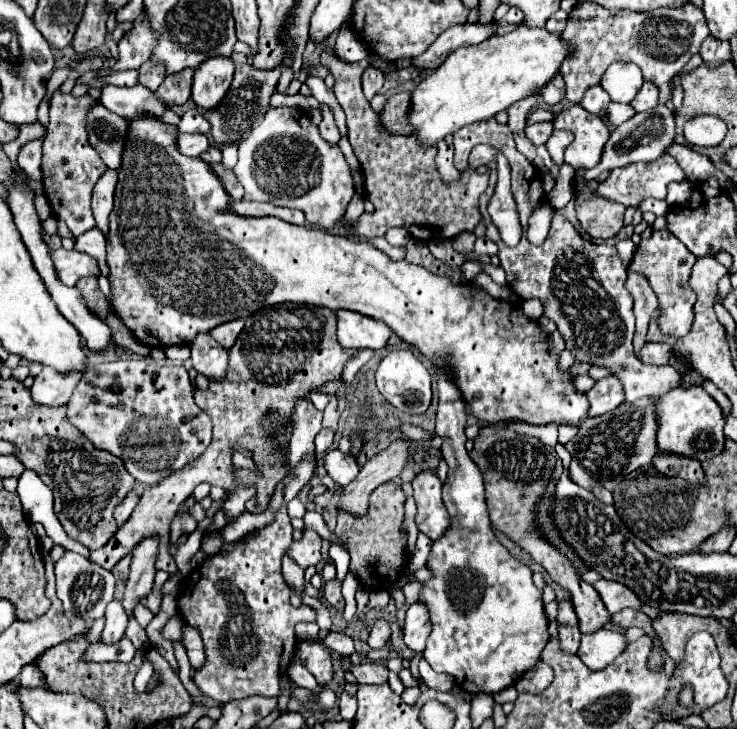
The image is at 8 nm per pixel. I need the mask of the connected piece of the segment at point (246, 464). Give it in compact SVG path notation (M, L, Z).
M235 448L232 449L232 452L232 463L236 469L248 469L256 476L261 475L260 470L257 468L252 458L245 457Z

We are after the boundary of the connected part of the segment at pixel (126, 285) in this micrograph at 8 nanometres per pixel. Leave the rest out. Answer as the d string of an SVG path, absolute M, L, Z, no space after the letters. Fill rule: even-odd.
M137 116L137 120L127 120L129 122L129 132L127 132L127 142L123 148L123 158L121 158L121 168L119 168L119 182L115 188L115 206L113 212L109 214L109 232L107 232L107 266L109 266L109 284L111 284L111 296L107 296L107 306L117 318L133 332L133 336L141 342L147 344L151 340L151 346L155 348L165 348L173 344L189 344L197 332L209 332L217 324L245 318L251 312L271 306L271 304L283 304L283 302L295 302L295 304L315 304L315 306L325 306L329 310L355 310L365 316L383 320L401 340L417 346L433 364L449 364L455 370L455 380L461 386L463 398L469 404L471 412L487 422L487 424L499 424L507 420L525 420L529 424L579 424L583 418L587 418L587 398L585 394L577 392L569 380L569 372L559 372L557 370L557 356L551 356L547 352L547 336L539 332L539 326L527 318L519 306L513 306L511 302L505 300L495 300L475 284L453 284L449 278L435 276L423 266L409 264L405 260L393 262L389 260L387 254L381 250L373 248L367 242L359 242L353 238L343 238L343 236L333 236L323 230L311 230L307 226L295 226L277 218L243 218L237 216L235 212L225 212L229 208L231 198L225 192L225 186L221 184L219 176L213 172L211 164L207 164L201 158L189 158L181 152L177 152L177 128L171 124L161 122L157 116Z

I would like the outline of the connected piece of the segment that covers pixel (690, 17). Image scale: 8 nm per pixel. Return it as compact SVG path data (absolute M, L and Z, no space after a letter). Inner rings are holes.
M579 2L569 12L567 28L561 36L569 44L569 54L561 64L567 102L579 104L585 92L601 82L601 76L613 62L635 62L643 70L643 78L659 86L659 102L663 104L671 98L669 80L699 52L701 42L709 36L709 28L701 8L693 2L685 2L681 8L657 8L653 12L609 12L601 4Z

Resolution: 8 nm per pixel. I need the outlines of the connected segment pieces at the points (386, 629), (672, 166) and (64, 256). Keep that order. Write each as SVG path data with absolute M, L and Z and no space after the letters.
M377 618L371 632L369 632L369 646L371 648L383 648L387 640L391 638L391 624L385 618Z
M665 154L661 160L647 162L647 164L629 164L625 168L615 168L609 178L597 188L597 192L609 200L621 202L625 206L637 206L643 198L655 198L664 200L667 194L667 185L669 182L683 182L685 180L685 170L677 164L677 160L669 154Z
M65 248L55 250L53 264L61 282L67 286L75 286L77 280L83 276L93 276L93 278L101 276L99 262L93 256L77 250L65 250Z

